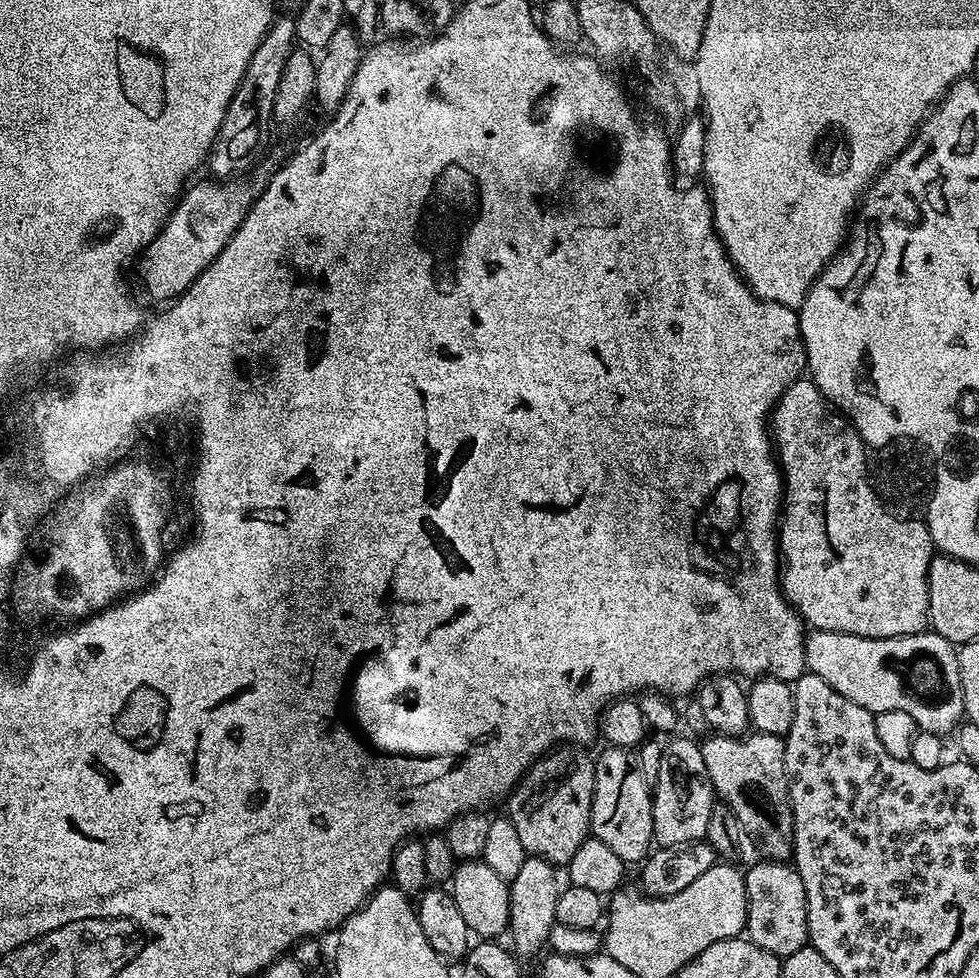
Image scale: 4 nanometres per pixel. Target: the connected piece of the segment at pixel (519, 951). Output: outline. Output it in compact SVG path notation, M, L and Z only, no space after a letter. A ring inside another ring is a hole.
M528 856L522 864L522 870L510 881L510 937L511 947L520 958L532 956L535 952L545 951L548 935L556 922L556 907L562 891L562 884L556 881L557 869L537 856Z

